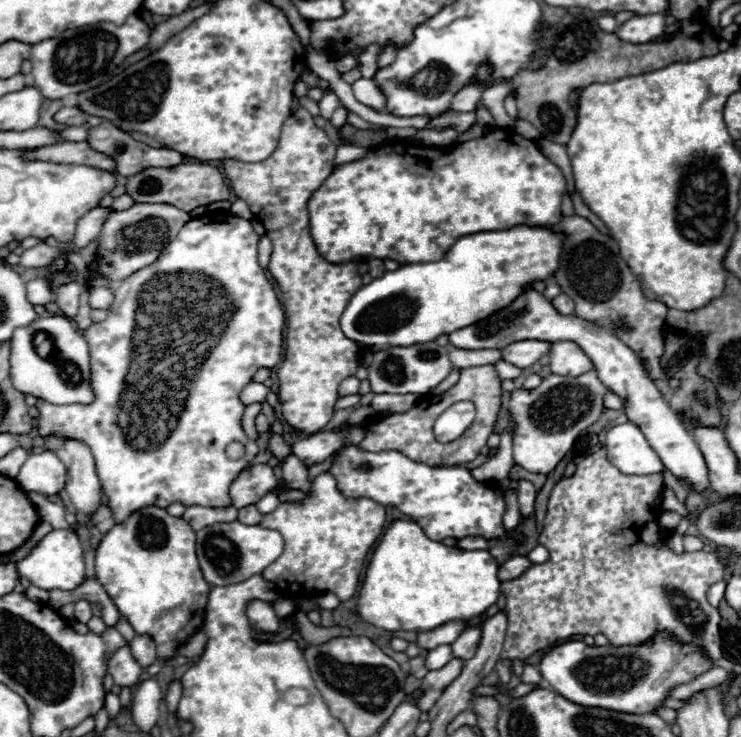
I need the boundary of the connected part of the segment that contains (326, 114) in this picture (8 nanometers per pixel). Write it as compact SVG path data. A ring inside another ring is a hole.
M323 90L323 98L319 100L319 110L321 110L321 116L323 116L325 120L329 120L329 118L331 118L331 114L335 112L335 108L339 108L339 106L341 106L339 98L337 98L331 90Z

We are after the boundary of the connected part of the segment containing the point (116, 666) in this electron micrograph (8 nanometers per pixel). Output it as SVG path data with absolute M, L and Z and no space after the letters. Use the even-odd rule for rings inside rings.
M125 644L121 646L111 658L109 658L109 672L119 686L135 686L141 678L143 668L139 662L133 658L131 648Z

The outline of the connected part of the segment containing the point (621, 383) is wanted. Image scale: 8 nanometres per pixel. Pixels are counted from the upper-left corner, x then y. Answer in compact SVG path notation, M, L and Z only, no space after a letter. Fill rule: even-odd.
M527 288L509 308L503 308L489 316L487 320L481 320L473 326L455 330L449 334L449 342L455 348L463 350L479 350L479 348L505 348L511 342L517 340L547 340L547 342L559 342L559 340L571 340L577 342L583 352L593 360L593 366L599 374L599 380L617 396L625 400L625 414L629 422L637 424L643 436L649 440L651 448L659 454L665 468L683 482L693 492L705 492L709 488L709 474L705 458L701 456L701 450L697 448L697 442L693 436L685 430L683 422L677 418L677 414L671 410L671 406L663 400L661 392L645 372L643 364L639 362L637 354L623 344L613 332L607 328L601 328L593 322L581 320L579 316L561 316L551 302L543 294L537 294L533 288Z

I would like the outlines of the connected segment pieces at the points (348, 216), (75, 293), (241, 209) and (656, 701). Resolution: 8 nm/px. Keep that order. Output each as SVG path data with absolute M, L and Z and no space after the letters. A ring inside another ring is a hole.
M495 128L487 132L481 138L459 142L451 146L451 150L441 150L435 146L415 146L409 142L387 142L381 148L371 148L365 152L363 158L335 166L329 178L313 192L313 196L307 202L309 208L309 228L311 228L311 238L319 250L319 254L331 262L331 264L343 264L343 262L359 262L359 260L395 260L399 264L411 264L411 262L431 262L431 260L441 260L449 248L455 244L457 238L483 232L483 230L505 230L517 224L531 224L531 226L547 226L553 228L555 224L561 222L561 198L565 194L565 178L551 160L543 156L539 146L533 140L525 140L511 128Z
M69 282L57 288L57 298L55 304L67 318L75 318L77 308L79 308L79 298L81 298L83 286L79 282Z
M241 199L235 200L230 210L233 215L239 216L247 220L251 220L254 217L249 206L246 204L245 201Z
M665 630L631 646L589 646L583 640L567 640L553 646L541 660L541 676L569 702L625 714L655 714L669 698L669 690L711 668L713 660L703 646L681 642Z

